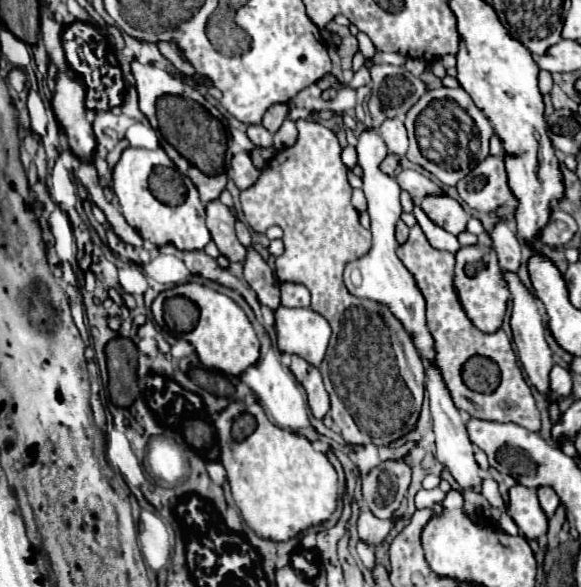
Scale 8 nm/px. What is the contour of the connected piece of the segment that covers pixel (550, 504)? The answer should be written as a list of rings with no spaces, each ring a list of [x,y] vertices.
[[[539,487],[537,493],[539,493],[539,503],[541,503],[543,511],[547,513],[547,517],[551,517],[555,513],[555,509],[559,507],[559,503],[561,503],[559,495],[551,487]]]

